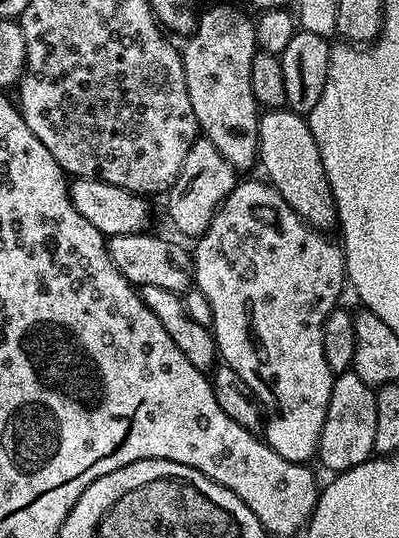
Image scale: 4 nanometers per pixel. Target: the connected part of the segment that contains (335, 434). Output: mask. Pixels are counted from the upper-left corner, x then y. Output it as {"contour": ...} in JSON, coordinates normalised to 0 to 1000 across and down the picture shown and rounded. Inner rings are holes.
{"contour":[[[885,691],[850,695],[832,714],[832,736],[822,743],[822,773],[797,820],[794,857],[807,857],[827,877],[880,874],[912,862],[937,844],[942,818],[940,719],[912,714]]]}

